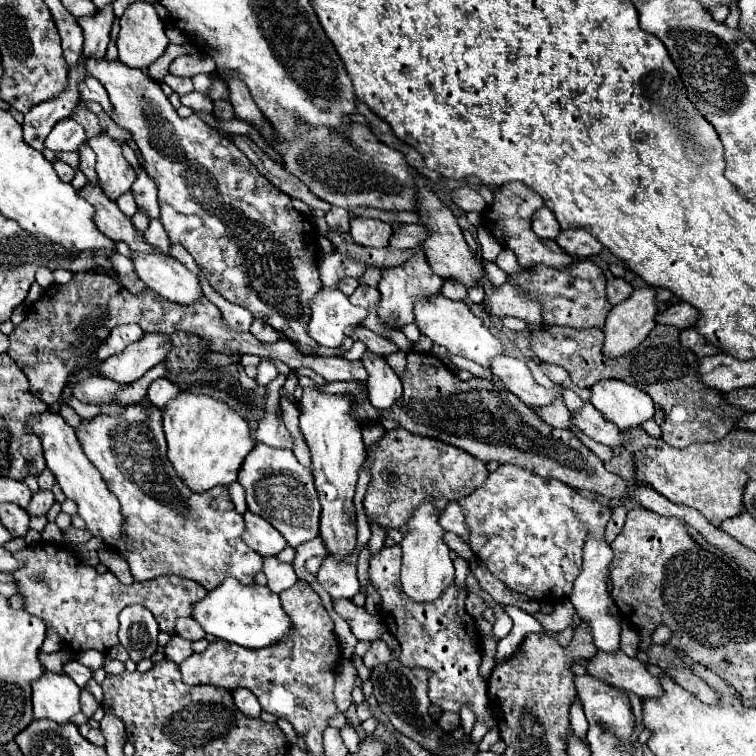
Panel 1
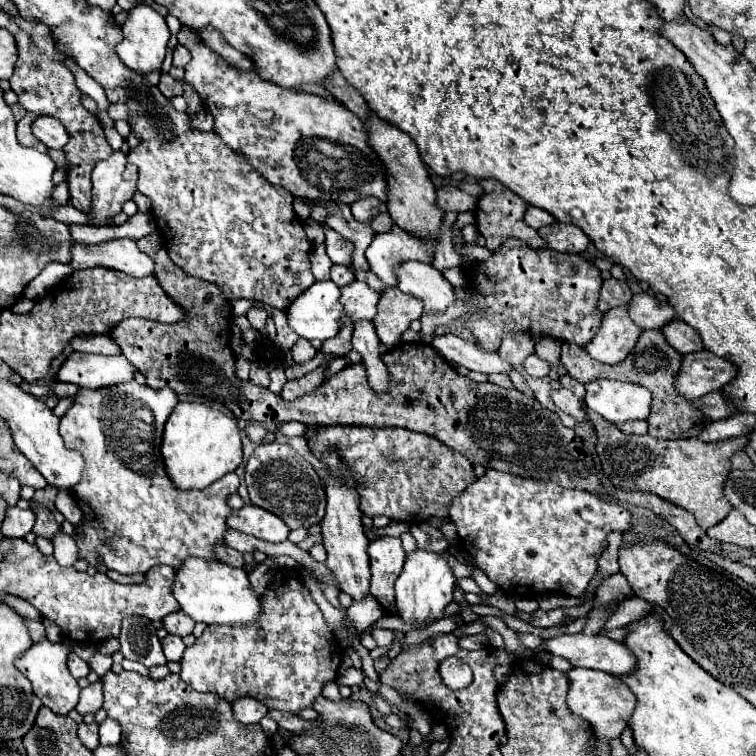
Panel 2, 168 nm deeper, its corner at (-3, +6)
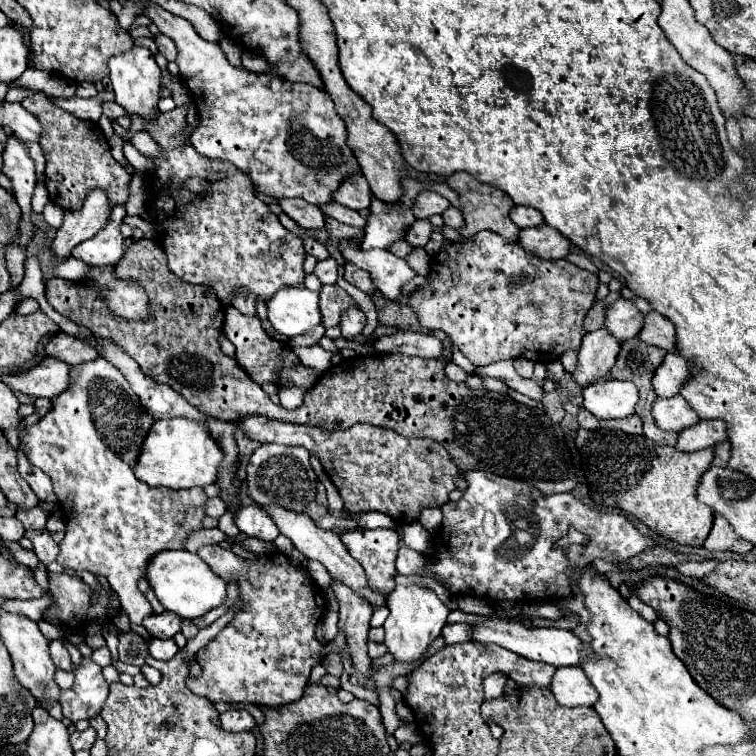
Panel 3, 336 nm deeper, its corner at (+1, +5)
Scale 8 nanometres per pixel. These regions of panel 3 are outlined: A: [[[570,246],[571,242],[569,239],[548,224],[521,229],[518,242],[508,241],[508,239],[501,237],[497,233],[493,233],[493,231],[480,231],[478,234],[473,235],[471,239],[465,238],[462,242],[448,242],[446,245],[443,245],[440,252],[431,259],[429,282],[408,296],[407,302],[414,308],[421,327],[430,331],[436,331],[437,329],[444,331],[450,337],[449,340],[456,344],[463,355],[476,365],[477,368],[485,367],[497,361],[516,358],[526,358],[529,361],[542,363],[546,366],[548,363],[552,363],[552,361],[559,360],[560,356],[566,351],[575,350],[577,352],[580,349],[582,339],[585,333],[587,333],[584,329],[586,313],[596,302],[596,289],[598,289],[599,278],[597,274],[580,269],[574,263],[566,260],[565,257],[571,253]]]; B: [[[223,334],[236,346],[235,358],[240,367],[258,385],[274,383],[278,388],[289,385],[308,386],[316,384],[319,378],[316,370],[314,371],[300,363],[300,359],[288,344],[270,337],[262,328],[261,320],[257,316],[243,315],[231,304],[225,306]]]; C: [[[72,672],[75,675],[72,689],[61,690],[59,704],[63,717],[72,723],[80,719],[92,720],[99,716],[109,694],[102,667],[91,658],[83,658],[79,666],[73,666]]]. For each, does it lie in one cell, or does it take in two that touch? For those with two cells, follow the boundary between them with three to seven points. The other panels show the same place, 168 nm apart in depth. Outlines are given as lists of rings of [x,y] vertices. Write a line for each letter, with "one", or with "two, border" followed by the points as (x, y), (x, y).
A: two, border (516, 242), (542, 258), (565, 258)
B: one
C: one

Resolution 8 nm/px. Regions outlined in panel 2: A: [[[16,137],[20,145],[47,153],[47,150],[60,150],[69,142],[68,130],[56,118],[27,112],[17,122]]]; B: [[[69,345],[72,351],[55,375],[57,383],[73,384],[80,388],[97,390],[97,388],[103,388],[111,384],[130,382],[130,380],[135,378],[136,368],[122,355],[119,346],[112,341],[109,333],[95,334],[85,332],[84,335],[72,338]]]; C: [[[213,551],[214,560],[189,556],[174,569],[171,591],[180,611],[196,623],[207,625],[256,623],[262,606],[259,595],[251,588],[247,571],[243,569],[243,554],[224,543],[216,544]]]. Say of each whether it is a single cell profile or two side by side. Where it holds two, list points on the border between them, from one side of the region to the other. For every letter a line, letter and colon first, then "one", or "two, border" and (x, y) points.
A: two, border (37, 115), (31, 121), (29, 127), (31, 133), (48, 149)
B: two, border (72, 351), (103, 355), (117, 355), (121, 353)
C: two, border (215, 559), (227, 565), (242, 568)

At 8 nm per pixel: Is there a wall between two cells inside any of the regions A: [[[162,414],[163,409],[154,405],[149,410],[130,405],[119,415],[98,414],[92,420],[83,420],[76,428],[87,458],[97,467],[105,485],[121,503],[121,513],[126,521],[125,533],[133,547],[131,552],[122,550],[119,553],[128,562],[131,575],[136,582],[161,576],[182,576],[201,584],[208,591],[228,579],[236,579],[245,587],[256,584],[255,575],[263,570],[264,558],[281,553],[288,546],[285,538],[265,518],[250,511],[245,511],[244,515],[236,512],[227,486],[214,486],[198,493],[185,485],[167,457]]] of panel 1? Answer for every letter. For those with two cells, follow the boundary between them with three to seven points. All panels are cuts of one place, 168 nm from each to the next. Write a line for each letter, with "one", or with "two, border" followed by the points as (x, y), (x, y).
A: two, border (244, 515), (244, 530), (241, 537), (263, 559)

